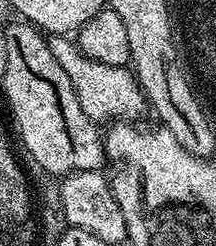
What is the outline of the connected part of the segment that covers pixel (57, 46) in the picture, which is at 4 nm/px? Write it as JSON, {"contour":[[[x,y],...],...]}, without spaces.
{"contour":[[[56,34],[48,40],[48,48],[57,59],[57,63],[65,69],[65,75],[73,83],[74,95],[81,106],[81,111],[88,115],[91,121],[96,123],[119,120],[125,123],[139,121],[149,111],[147,99],[134,74],[126,67],[98,63],[97,60],[89,59],[78,49],[78,44],[64,34]]]}

